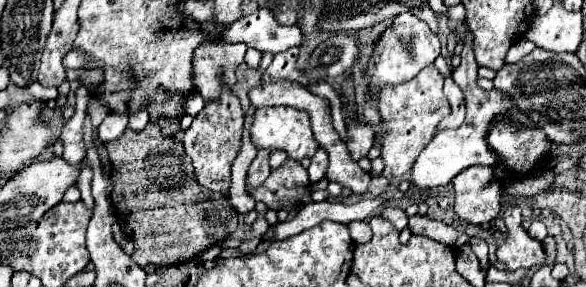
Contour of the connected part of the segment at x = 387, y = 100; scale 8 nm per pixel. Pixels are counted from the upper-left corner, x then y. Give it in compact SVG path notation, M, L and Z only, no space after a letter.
M430 64L424 70L420 70L410 82L388 86L380 94L378 112L386 128L384 142L382 142L382 158L386 166L382 174L386 178L398 178L406 174L416 162L422 148L428 144L428 140L432 140L432 136L436 134L440 120L448 116L450 108L448 108L446 96L442 94L442 84L444 84L444 78Z

